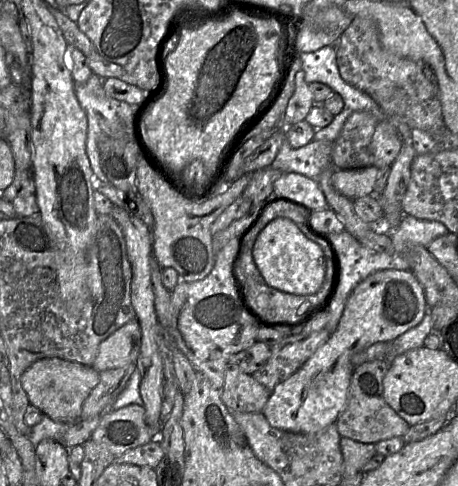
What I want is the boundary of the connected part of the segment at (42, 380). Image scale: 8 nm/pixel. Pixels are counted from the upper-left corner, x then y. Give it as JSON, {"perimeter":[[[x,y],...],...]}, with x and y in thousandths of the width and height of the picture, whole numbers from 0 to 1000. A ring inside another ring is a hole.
{"perimeter":[[[131,737],[81,741],[46,774],[46,790],[66,833],[131,870],[164,868],[175,858],[183,825],[216,784],[218,765],[203,753]]]}

